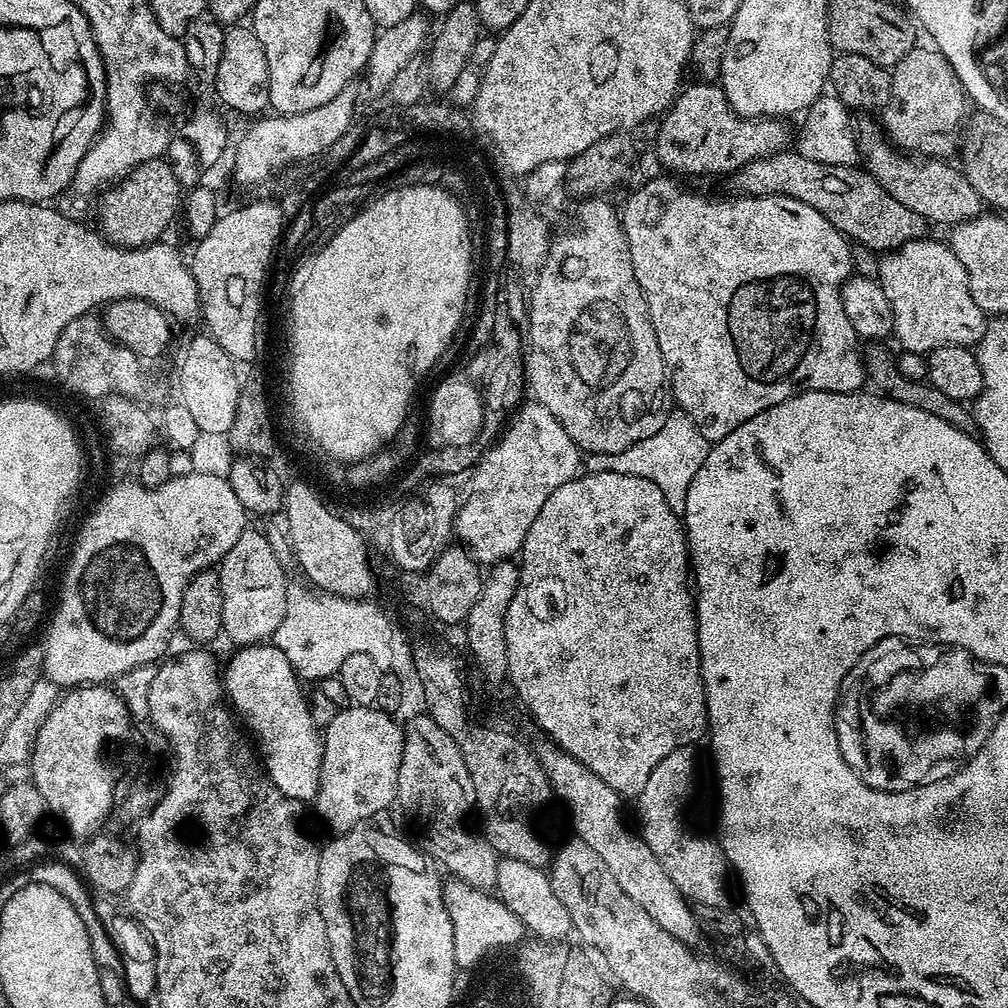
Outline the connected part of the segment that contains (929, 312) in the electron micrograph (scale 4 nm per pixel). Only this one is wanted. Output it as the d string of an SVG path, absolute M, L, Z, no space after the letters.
M921 238L906 242L892 252L885 252L879 257L880 274L878 281L893 311L895 338L900 339L900 348L905 352L927 354L942 346L962 346L972 348L980 343L986 323L986 313L974 302L966 278L966 266L958 262L954 250L947 244L936 240Z

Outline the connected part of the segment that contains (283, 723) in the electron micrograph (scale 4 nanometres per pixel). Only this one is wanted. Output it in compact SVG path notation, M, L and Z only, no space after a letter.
M271 642L241 647L229 658L228 669L223 669L222 683L227 703L248 719L247 731L254 740L256 735L257 745L260 743L264 747L262 767L274 786L278 786L289 801L311 801L320 781L324 753L322 732L311 718L306 692L304 694L300 689L302 681L290 666L286 654Z

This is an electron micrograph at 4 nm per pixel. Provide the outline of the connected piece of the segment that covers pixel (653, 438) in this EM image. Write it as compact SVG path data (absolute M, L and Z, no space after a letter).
M673 410L666 418L666 422L662 422L662 430L658 430L658 434L650 434L650 438L642 438L642 442L618 454L589 455L586 468L588 472L613 472L650 478L650 482L654 482L654 486L662 490L666 502L670 502L670 510L680 514L686 506L686 494L690 490L690 482L694 482L694 474L698 474L702 462L706 462L709 447L710 441L702 438L696 423L685 412Z

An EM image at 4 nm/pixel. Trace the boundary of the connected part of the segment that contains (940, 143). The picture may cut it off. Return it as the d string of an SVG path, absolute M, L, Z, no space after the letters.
M927 47L910 49L891 69L892 100L900 107L900 112L885 111L882 127L889 141L905 153L921 152L919 155L924 158L952 158L958 152L957 133L966 120L966 97L958 82L958 74L950 70L950 62L946 62L935 47Z

